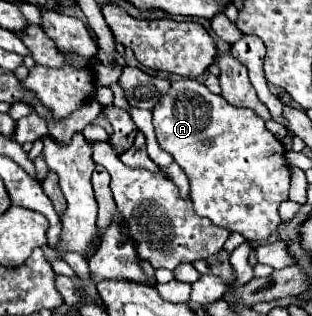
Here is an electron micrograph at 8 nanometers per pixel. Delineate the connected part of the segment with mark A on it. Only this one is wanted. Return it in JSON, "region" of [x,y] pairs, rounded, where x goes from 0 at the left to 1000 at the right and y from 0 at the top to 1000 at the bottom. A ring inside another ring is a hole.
{"region":[[[635,250],[558,256],[551,282],[519,301],[513,326],[494,339],[487,358],[513,465],[558,497],[558,509],[596,541],[609,566],[622,668],[641,687],[667,687],[699,718],[763,731],[769,744],[782,744],[782,756],[859,756],[904,706],[891,680],[891,649],[923,630],[929,522],[910,491],[910,459],[853,408],[853,389],[827,377],[808,345],[744,339],[712,301],[686,301]]]}

